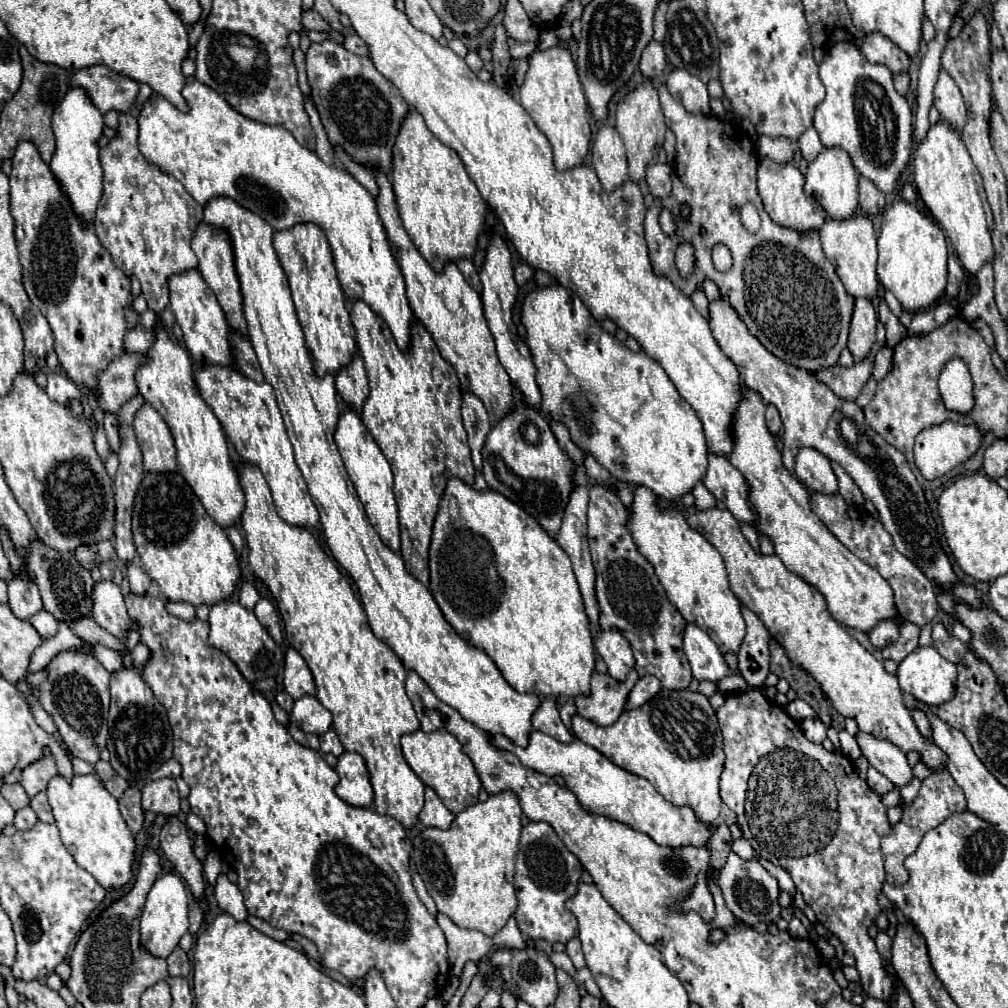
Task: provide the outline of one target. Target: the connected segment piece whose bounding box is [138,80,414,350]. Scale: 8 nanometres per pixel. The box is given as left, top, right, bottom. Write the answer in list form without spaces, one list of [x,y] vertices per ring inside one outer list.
[[[198,80],[186,84],[182,90],[190,110],[180,112],[162,96],[150,98],[140,114],[140,152],[148,162],[158,164],[166,174],[174,176],[184,184],[190,196],[198,204],[206,204],[212,198],[228,196],[246,210],[262,216],[274,230],[286,230],[298,222],[314,222],[322,228],[334,254],[334,268],[344,294],[350,300],[364,300],[392,330],[400,350],[406,350],[410,342],[410,322],[414,320],[412,308],[406,300],[406,288],[402,272],[392,256],[384,226],[380,222],[376,202],[364,186],[360,186],[346,170],[324,164],[316,152],[300,146],[296,138],[284,126],[268,126],[254,122],[236,112],[220,94]]]

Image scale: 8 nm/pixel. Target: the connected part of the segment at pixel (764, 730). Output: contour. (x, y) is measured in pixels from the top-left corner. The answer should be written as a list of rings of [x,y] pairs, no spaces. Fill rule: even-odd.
[[[756,688],[742,692],[742,696],[728,696],[724,706],[716,710],[716,716],[722,728],[726,752],[726,764],[720,780],[720,796],[736,812],[738,826],[744,838],[752,844],[760,858],[782,866],[792,876],[806,904],[816,912],[818,922],[834,938],[840,940],[848,954],[856,958],[856,968],[860,972],[860,984],[864,992],[872,998],[888,1000],[892,994],[892,978],[884,968],[886,962],[878,954],[874,940],[868,936],[868,928],[882,912],[878,906],[878,894],[882,892],[882,884],[886,882],[880,840],[882,836],[892,832],[886,816],[888,808],[882,804],[882,796],[876,794],[870,786],[866,786],[866,780],[858,776],[850,758],[840,752],[828,752],[822,744],[812,744],[810,740],[806,740],[800,724],[792,720],[782,706],[768,700]],[[802,842],[812,844],[812,852],[802,852]],[[790,848],[794,852],[798,850],[798,854],[790,856]]]

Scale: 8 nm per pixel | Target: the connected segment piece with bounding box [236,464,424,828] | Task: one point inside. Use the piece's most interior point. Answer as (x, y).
(359, 679)

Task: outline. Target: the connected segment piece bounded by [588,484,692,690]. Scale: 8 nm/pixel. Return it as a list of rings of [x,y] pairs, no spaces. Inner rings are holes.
[[[600,484],[590,486],[590,502],[588,502],[588,542],[592,560],[596,566],[596,598],[600,604],[600,626],[604,630],[622,632],[624,638],[630,642],[634,658],[636,658],[636,672],[640,676],[656,676],[666,690],[680,690],[688,688],[692,680],[692,672],[688,668],[688,660],[682,650],[682,634],[686,628],[686,620],[682,614],[670,604],[652,564],[638,552],[626,522],[630,520],[628,510],[620,502],[620,498]]]

